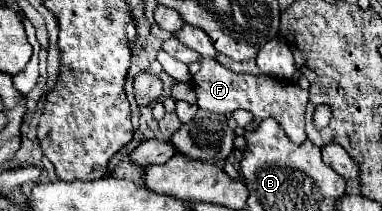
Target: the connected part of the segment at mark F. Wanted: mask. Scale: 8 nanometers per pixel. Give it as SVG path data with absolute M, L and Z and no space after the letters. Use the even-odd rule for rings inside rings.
M201 60L199 72L193 76L197 106L209 112L219 112L223 116L231 116L235 110L243 108L253 114L255 122L263 118L273 118L285 130L291 142L301 144L305 140L305 106L309 102L309 92L301 90L293 82L279 82L265 76L251 74L235 74L221 66L217 60Z

